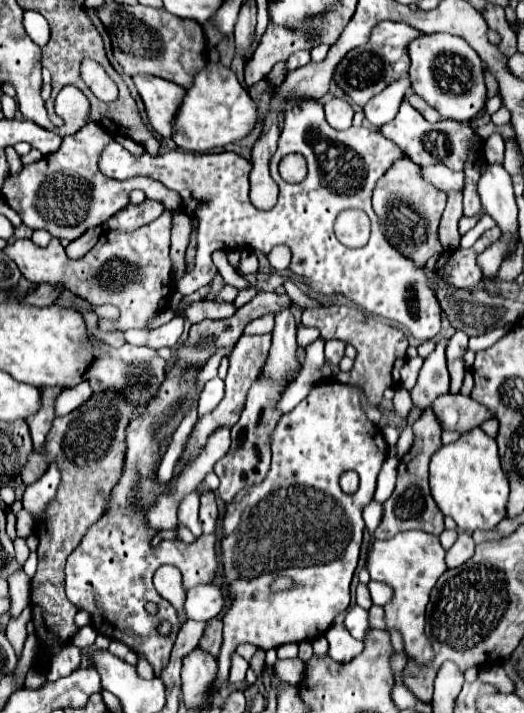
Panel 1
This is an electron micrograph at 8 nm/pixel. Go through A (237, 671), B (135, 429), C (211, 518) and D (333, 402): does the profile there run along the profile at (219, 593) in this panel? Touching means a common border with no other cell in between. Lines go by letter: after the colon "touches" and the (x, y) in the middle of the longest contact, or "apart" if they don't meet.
A: apart
B: touches (200, 584)
C: apart
D: touches (227, 592)

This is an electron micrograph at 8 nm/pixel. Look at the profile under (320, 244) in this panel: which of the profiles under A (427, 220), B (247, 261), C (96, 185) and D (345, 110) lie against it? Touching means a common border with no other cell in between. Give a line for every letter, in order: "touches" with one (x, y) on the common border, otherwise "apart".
A: touches (379, 223)
B: touches (249, 250)
C: touches (125, 179)
D: touches (330, 124)

